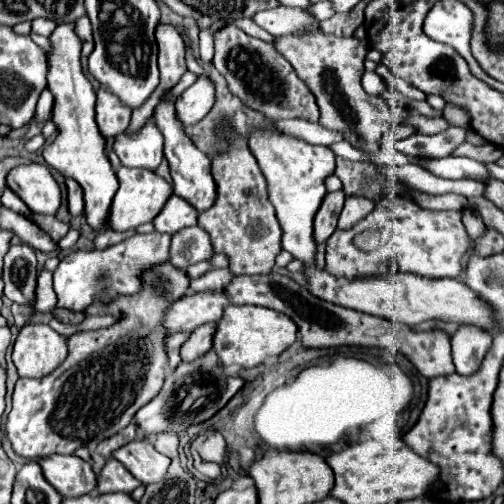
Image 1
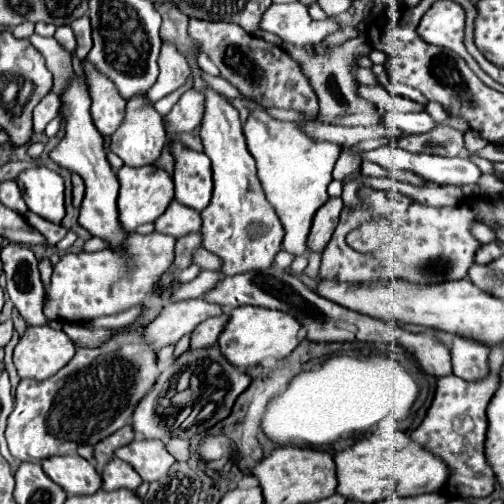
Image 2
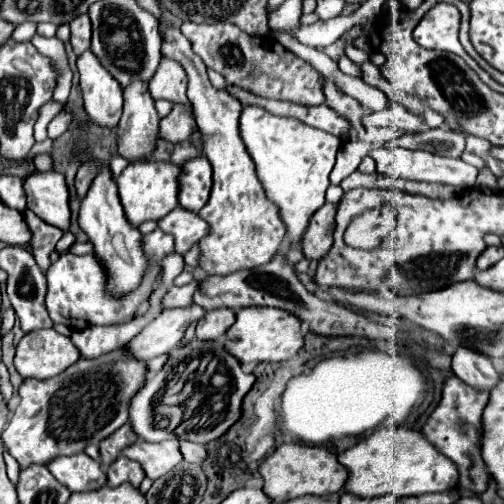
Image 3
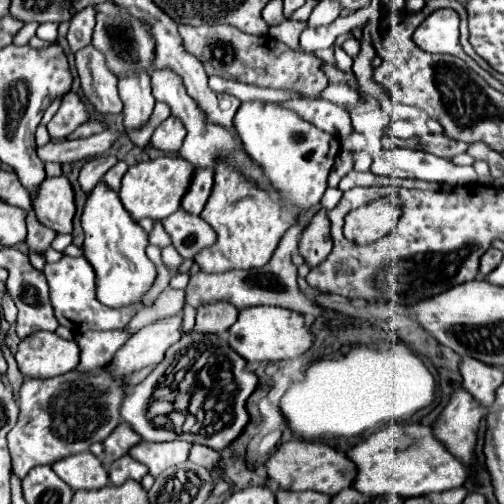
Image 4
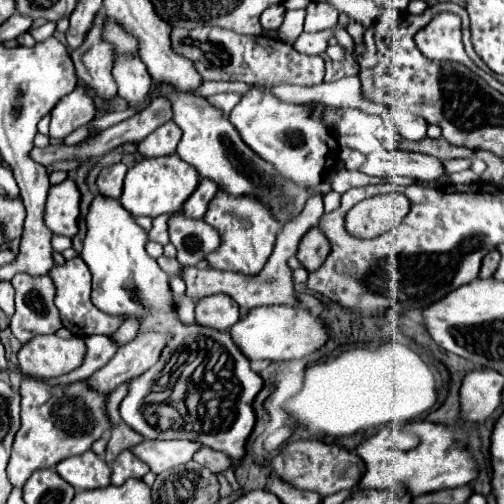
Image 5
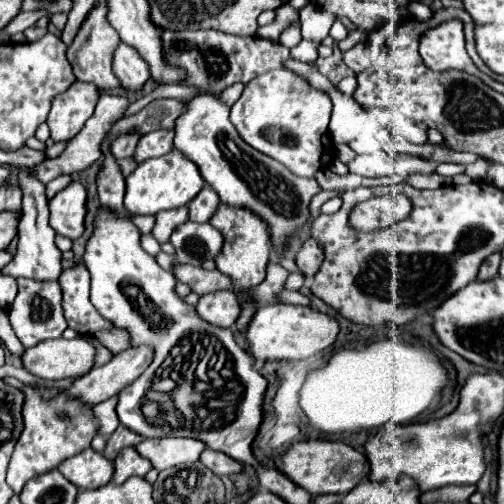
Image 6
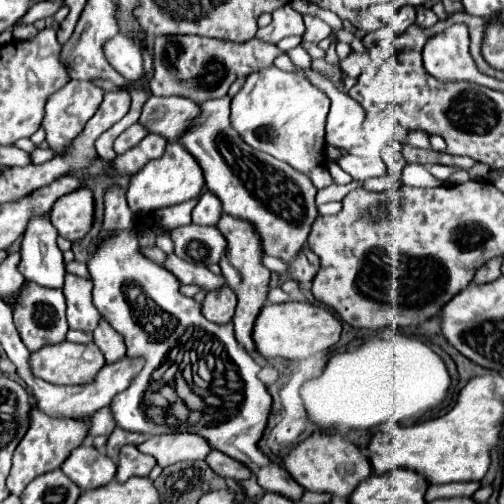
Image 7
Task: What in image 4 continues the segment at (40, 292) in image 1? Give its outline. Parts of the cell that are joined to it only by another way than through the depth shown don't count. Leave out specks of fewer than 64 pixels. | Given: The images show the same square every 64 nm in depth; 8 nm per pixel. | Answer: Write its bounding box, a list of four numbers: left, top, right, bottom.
[26,210,54,252]

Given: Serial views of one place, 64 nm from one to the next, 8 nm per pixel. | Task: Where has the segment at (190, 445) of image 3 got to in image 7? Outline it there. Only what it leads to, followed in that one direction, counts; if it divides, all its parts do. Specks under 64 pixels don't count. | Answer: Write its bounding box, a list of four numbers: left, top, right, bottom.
[206,450,252,482]

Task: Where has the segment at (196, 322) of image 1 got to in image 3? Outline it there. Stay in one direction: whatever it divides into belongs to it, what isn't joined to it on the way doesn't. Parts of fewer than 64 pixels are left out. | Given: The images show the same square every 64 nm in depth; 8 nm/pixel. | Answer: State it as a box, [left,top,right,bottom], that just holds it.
[126,304,204,362]

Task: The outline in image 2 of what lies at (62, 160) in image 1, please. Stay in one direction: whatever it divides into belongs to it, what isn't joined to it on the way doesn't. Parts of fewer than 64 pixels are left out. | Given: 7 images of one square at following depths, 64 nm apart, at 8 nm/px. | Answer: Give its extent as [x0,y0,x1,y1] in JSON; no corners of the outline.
[50,26,128,250]

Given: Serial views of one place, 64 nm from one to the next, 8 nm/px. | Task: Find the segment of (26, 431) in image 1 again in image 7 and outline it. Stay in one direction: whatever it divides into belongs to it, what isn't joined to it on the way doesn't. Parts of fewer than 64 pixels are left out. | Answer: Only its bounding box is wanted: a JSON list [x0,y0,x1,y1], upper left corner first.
[6,408,88,496]

